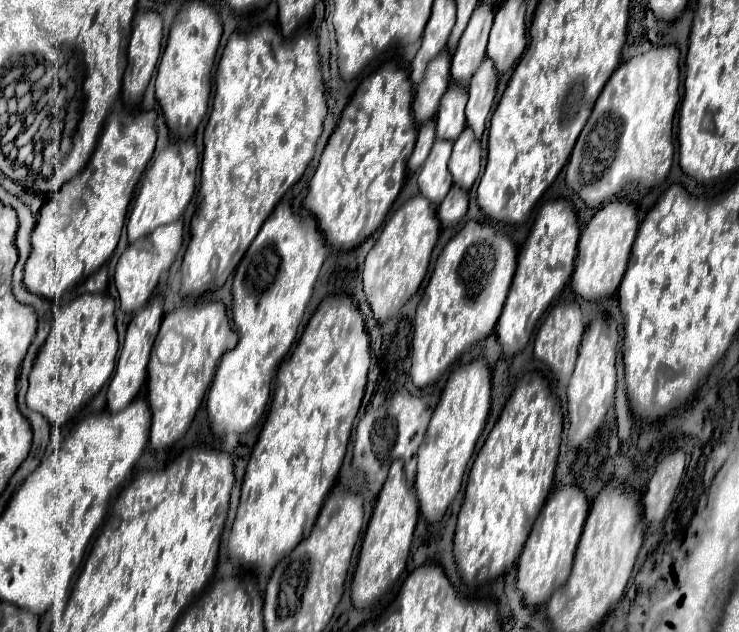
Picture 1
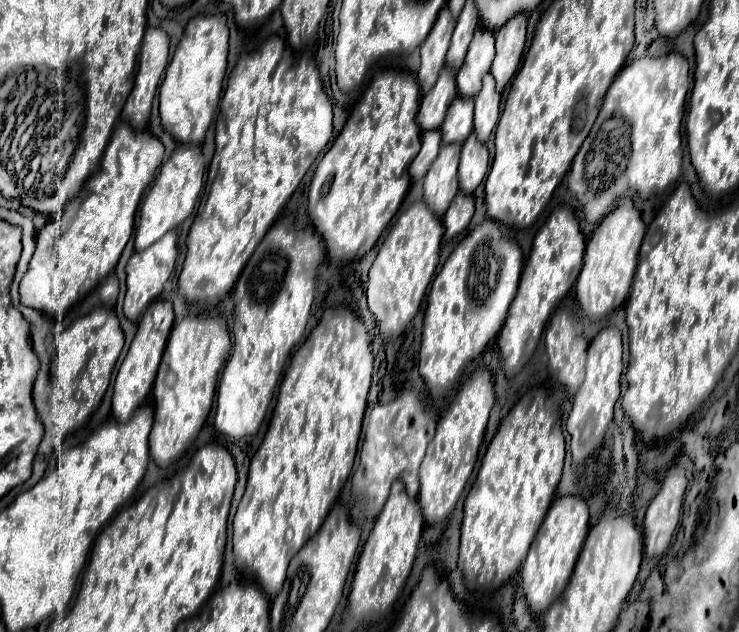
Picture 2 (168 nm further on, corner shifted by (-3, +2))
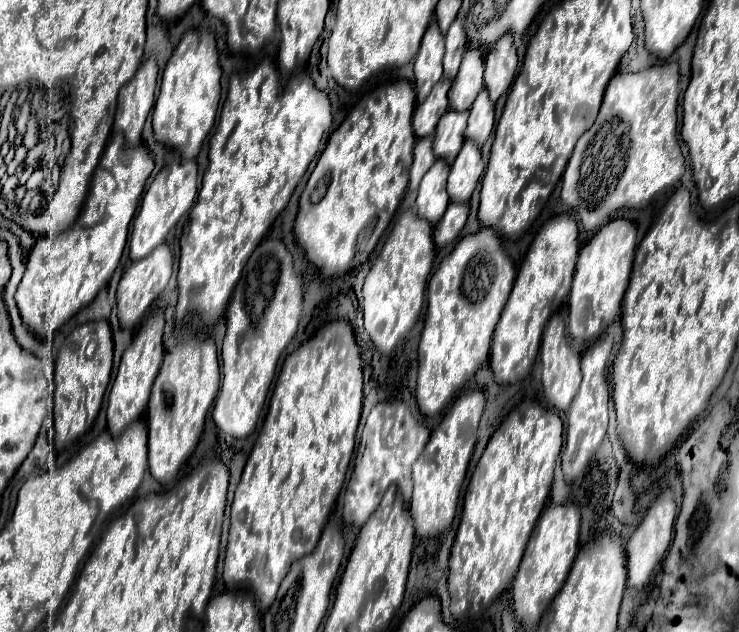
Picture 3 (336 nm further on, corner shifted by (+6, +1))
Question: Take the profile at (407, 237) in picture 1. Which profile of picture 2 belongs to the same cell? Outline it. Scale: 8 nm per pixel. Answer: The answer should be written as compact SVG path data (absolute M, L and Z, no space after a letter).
M418 201L418 203L412 203L396 219L382 247L378 249L378 255L370 267L366 297L368 297L368 309L378 321L378 329L384 339L398 337L416 315L422 303L422 297L426 293L426 287L438 265L442 233L444 233L444 227L440 217L436 217L436 213L432 213L424 201Z

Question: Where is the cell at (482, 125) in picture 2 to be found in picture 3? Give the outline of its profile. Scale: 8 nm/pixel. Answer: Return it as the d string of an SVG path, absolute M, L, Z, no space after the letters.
M483 88L477 96L477 100L471 106L471 114L469 114L469 122L465 128L465 138L473 140L475 144L479 144L479 148L485 144L485 140L489 138L491 130L495 124L495 106L487 96L487 90Z

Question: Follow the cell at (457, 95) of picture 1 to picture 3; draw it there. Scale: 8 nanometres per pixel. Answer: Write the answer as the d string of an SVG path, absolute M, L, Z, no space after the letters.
M449 110L447 114L441 116L437 130L435 130L435 154L437 158L443 156L443 160L447 160L447 164L451 164L451 160L455 160L455 152L459 152L459 148L463 146L463 130L467 126L467 118L469 112L455 112Z

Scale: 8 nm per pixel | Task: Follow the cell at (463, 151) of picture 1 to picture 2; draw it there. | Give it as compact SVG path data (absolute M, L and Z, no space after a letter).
M472 131L470 137L462 143L458 167L460 189L470 195L482 183L486 171L488 171L488 149L476 139L476 133Z

